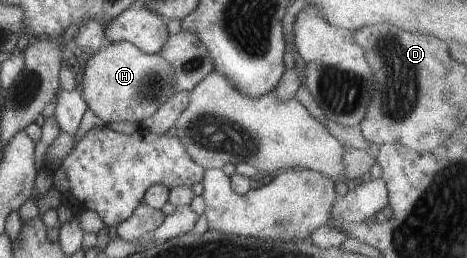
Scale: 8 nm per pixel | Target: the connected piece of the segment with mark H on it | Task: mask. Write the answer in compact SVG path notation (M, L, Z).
M129 41L105 42L85 62L81 96L105 125L114 121L140 123L176 92L173 67L158 54L145 54Z

